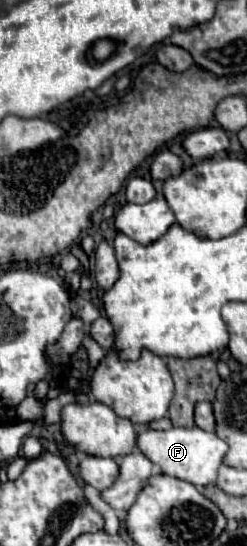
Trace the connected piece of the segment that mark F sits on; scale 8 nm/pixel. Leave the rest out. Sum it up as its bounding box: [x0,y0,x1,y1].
[136,427,226,485]

